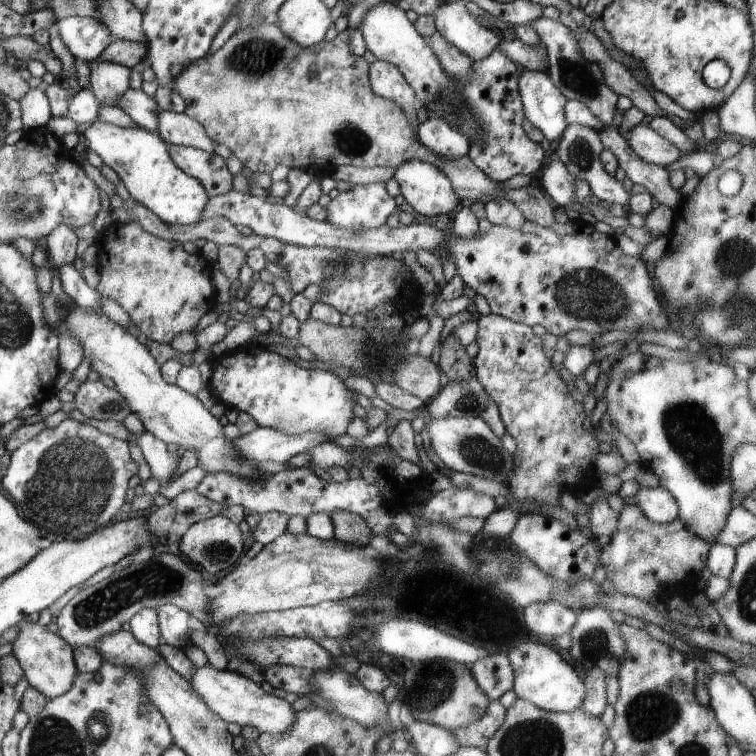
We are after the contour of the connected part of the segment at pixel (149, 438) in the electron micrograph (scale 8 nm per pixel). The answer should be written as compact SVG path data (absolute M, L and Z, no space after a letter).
M147 431L140 434L140 436L134 436L134 434L128 432L127 440L132 439L138 439L137 446L142 451L152 476L158 478L161 482L167 482L168 478L176 472L176 467L181 460L178 455L172 454L162 440Z

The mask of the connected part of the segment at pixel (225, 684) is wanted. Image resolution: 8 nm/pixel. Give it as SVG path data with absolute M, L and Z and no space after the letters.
M210 664L195 666L189 682L206 706L214 714L220 715L225 722L235 723L240 727L254 726L260 733L286 734L297 721L297 712L294 712L291 704L284 699L276 698L272 693L264 693L259 681L245 678L236 672L218 670Z

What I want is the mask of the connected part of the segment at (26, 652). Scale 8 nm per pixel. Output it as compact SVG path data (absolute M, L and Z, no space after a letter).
M23 619L14 627L18 627L15 640L11 643L12 654L18 660L21 672L32 688L42 692L47 698L62 697L72 688L80 673L77 670L76 660L73 658L73 648L60 635L50 632L40 622L30 622Z

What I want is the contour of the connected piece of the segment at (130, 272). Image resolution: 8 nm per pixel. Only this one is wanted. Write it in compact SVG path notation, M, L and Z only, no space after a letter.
M113 223L112 226L106 226L106 230L102 230L102 236L97 242L99 251L96 266L102 279L95 290L119 304L128 313L131 322L146 336L148 342L169 344L178 334L195 332L198 320L212 308L212 264L204 260L201 254L188 254L180 242L168 241L149 234L140 223Z

